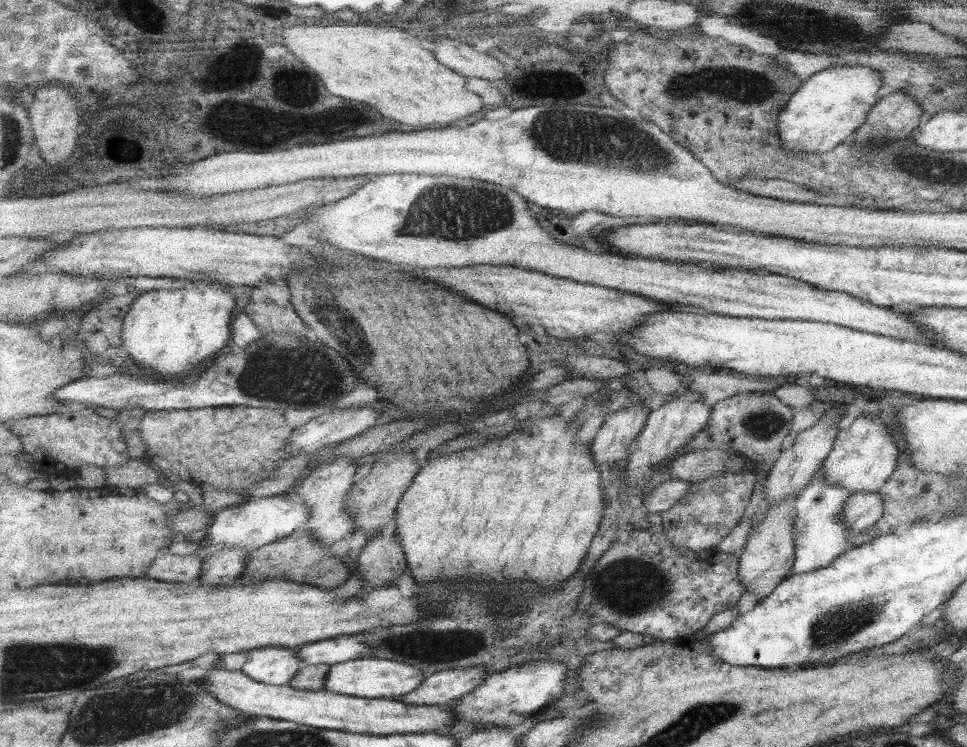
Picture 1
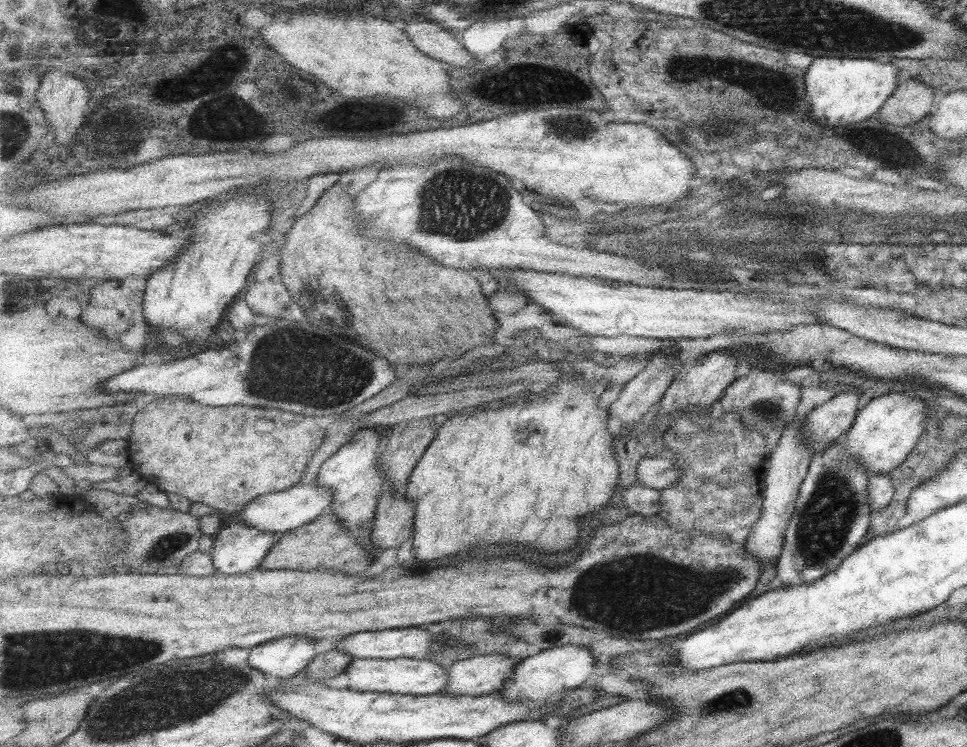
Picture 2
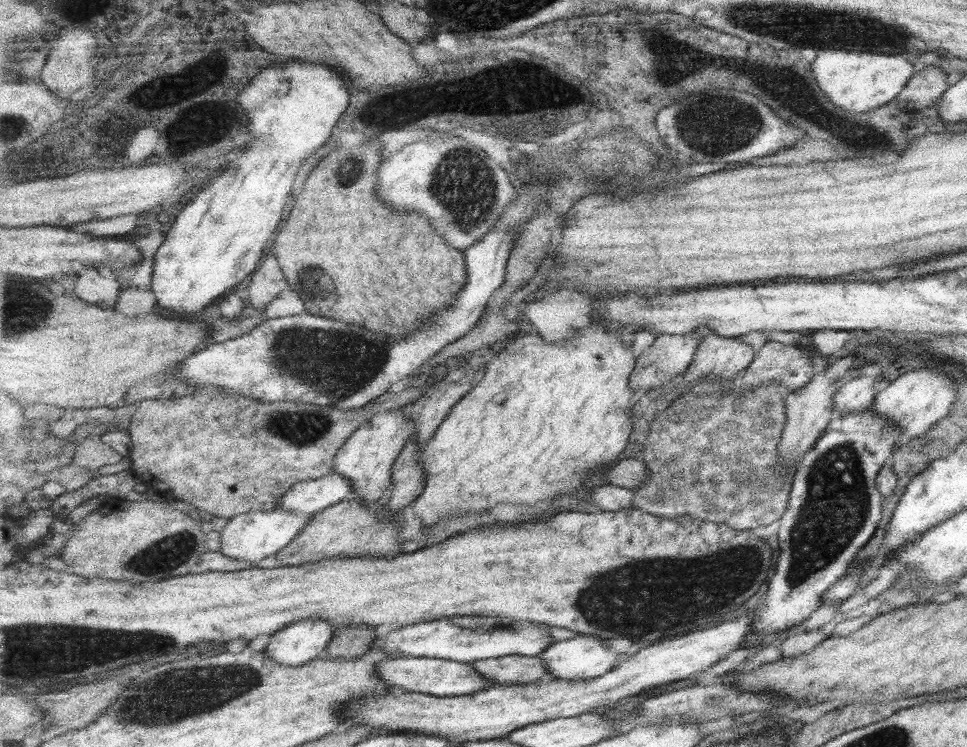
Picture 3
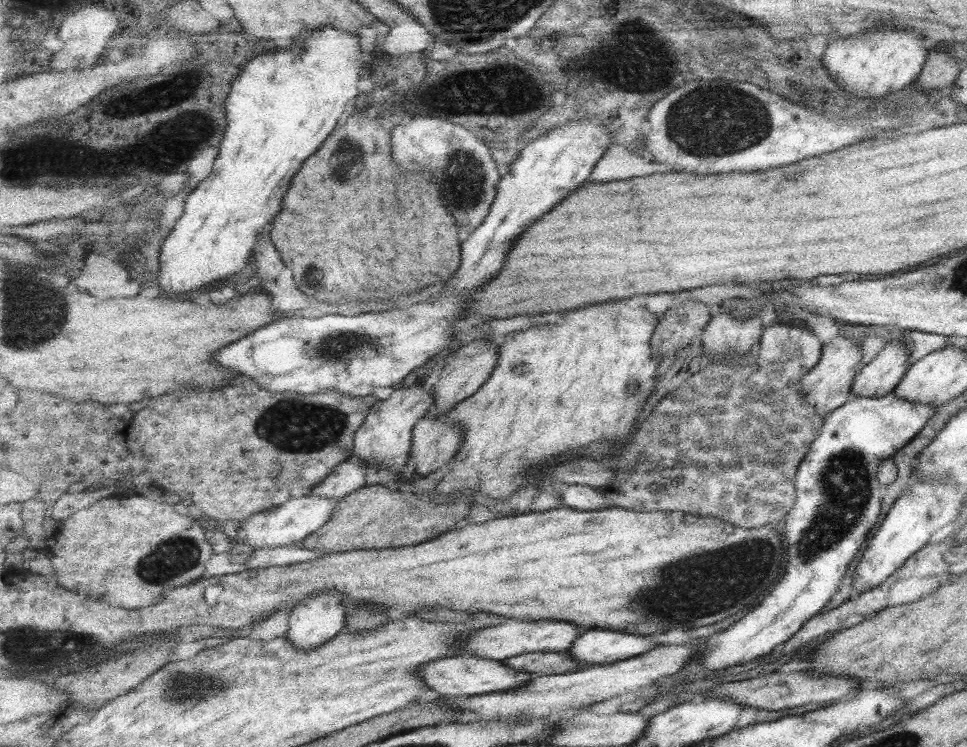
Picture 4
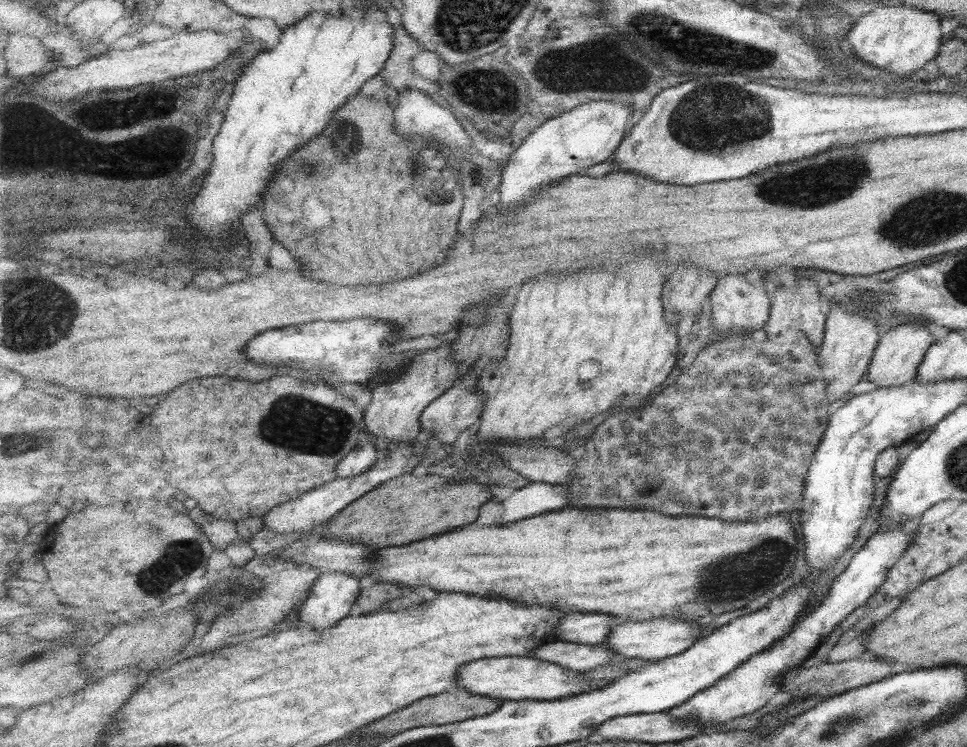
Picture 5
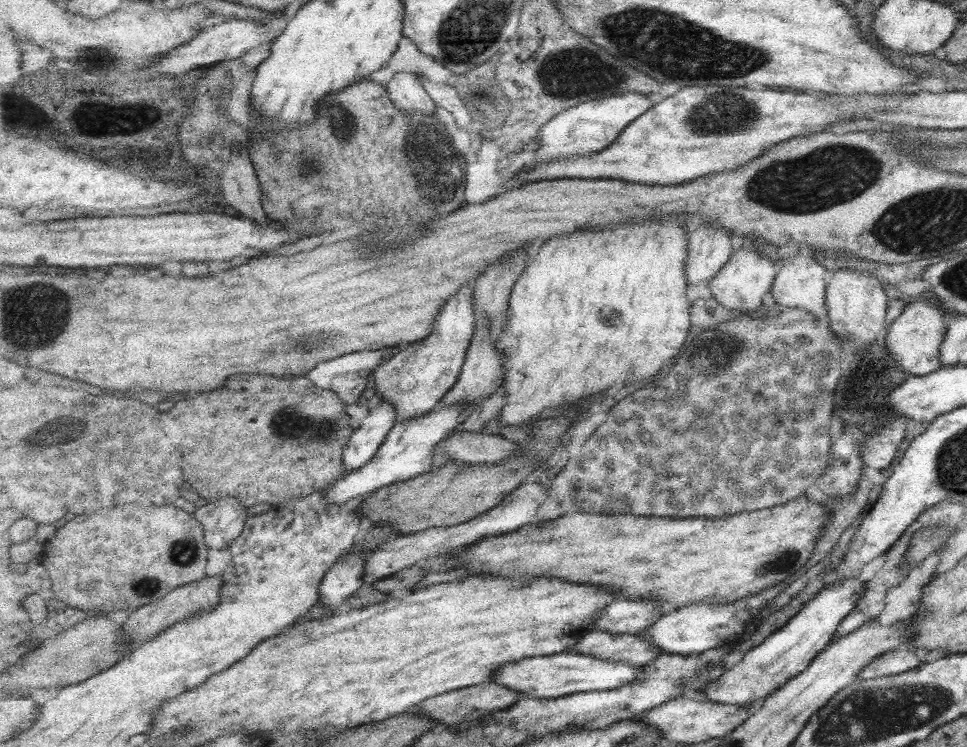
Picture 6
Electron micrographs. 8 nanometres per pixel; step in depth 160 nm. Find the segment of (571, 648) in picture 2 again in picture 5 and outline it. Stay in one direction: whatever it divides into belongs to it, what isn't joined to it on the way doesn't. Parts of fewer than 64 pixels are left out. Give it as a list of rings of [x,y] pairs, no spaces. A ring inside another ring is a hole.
[[[663,617],[646,622],[628,621],[618,624],[603,643],[626,658],[655,661],[681,654],[689,650],[699,639],[701,639],[701,628],[696,621]]]

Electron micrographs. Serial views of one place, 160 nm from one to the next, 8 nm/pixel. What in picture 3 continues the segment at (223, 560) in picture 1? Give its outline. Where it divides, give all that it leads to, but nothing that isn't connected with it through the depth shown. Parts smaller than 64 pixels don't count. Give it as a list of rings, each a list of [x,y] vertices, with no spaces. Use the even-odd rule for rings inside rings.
[[[280,507],[273,511],[251,511],[235,515],[221,531],[221,553],[233,559],[239,559],[239,561],[259,565],[259,561],[265,561],[267,557],[275,556],[283,548],[289,546],[304,529],[304,526],[307,526],[311,518],[313,516],[304,516],[304,514]]]

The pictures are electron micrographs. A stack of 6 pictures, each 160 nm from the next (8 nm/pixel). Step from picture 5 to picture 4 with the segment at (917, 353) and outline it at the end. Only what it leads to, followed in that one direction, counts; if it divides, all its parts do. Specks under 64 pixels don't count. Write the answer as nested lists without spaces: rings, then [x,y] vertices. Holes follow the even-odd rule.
[[[905,336],[887,342],[872,361],[855,374],[850,386],[851,397],[879,397],[891,393],[907,370],[905,362],[909,352]]]

